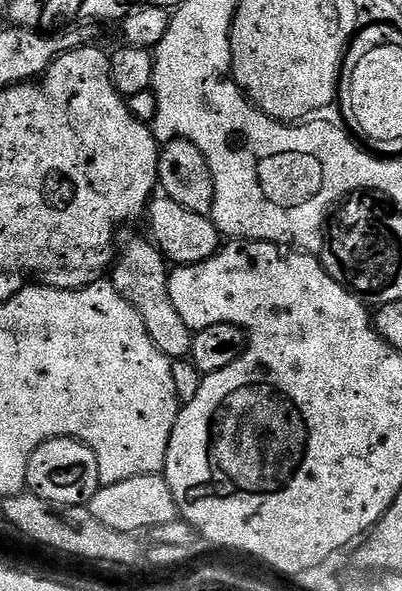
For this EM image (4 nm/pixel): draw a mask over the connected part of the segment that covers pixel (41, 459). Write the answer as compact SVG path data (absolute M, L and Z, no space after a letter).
M67 436L52 438L44 442L28 458L26 487L50 504L61 504L64 508L89 505L100 487L100 466L96 466L96 454L79 440L69 440Z

